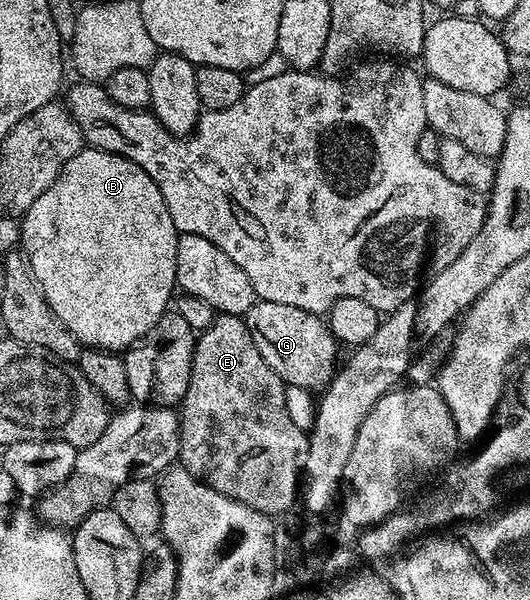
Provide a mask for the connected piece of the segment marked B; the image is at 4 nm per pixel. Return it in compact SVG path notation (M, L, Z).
M84 149L76 153L76 157L72 157L72 161L64 165L56 181L52 181L52 185L48 185L48 189L44 189L44 193L40 193L36 201L32 201L25 215L21 216L20 223L22 223L20 250L30 263L31 273L36 277L52 313L56 313L64 329L68 329L68 333L72 333L72 337L76 337L83 348L125 352L135 343L145 339L147 333L156 325L156 321L160 321L160 317L165 315L171 306L176 295L176 245L180 233L172 221L172 213L168 213L168 205L164 205L164 197L160 197L160 189L156 189L156 181L152 181L152 177L148 177L148 173L140 169L140 165L107 151Z

